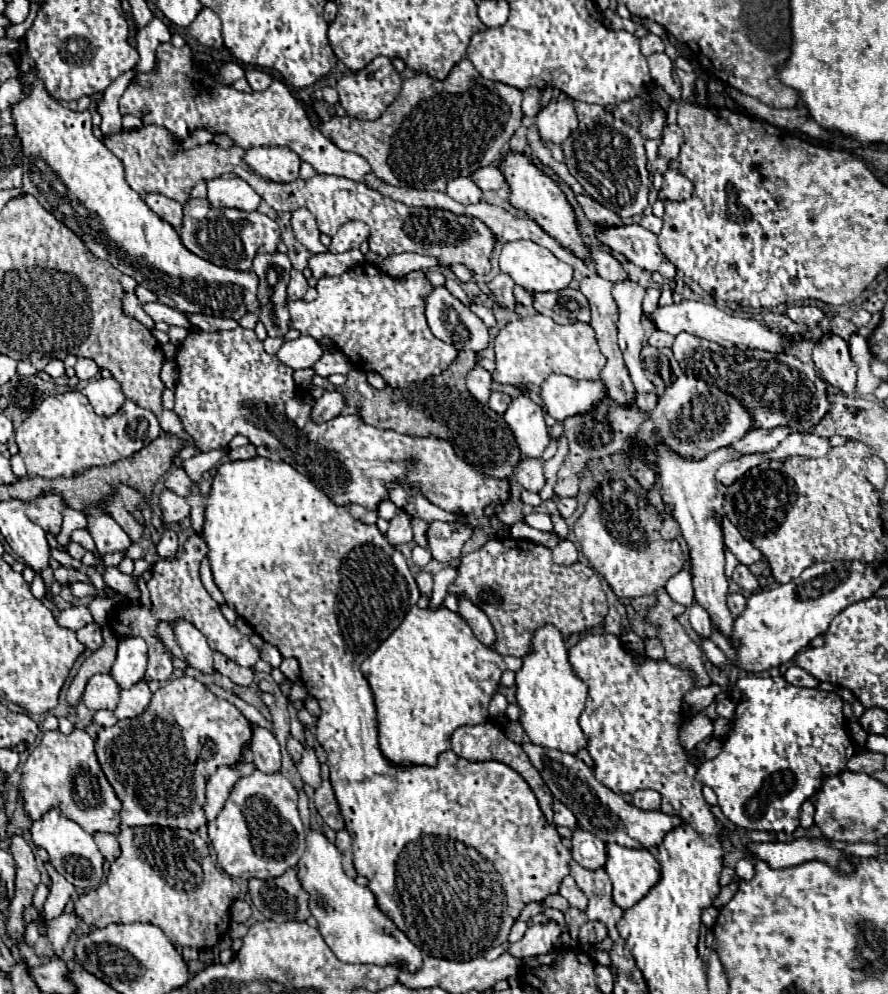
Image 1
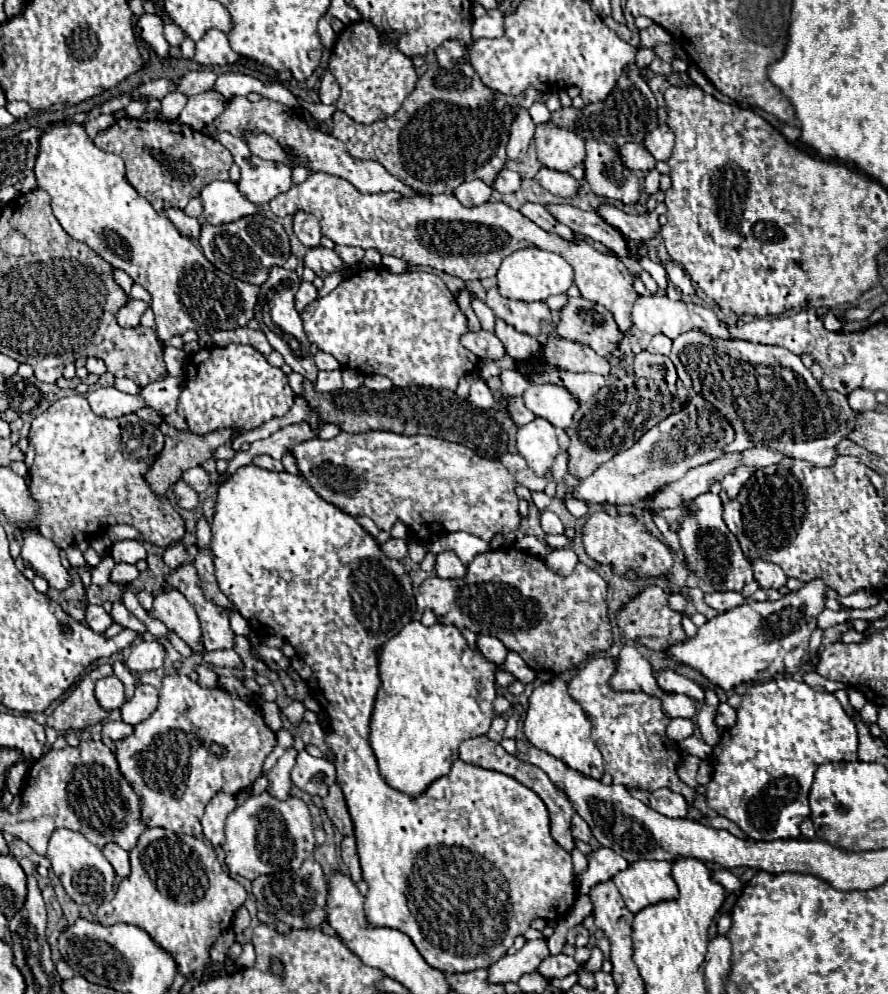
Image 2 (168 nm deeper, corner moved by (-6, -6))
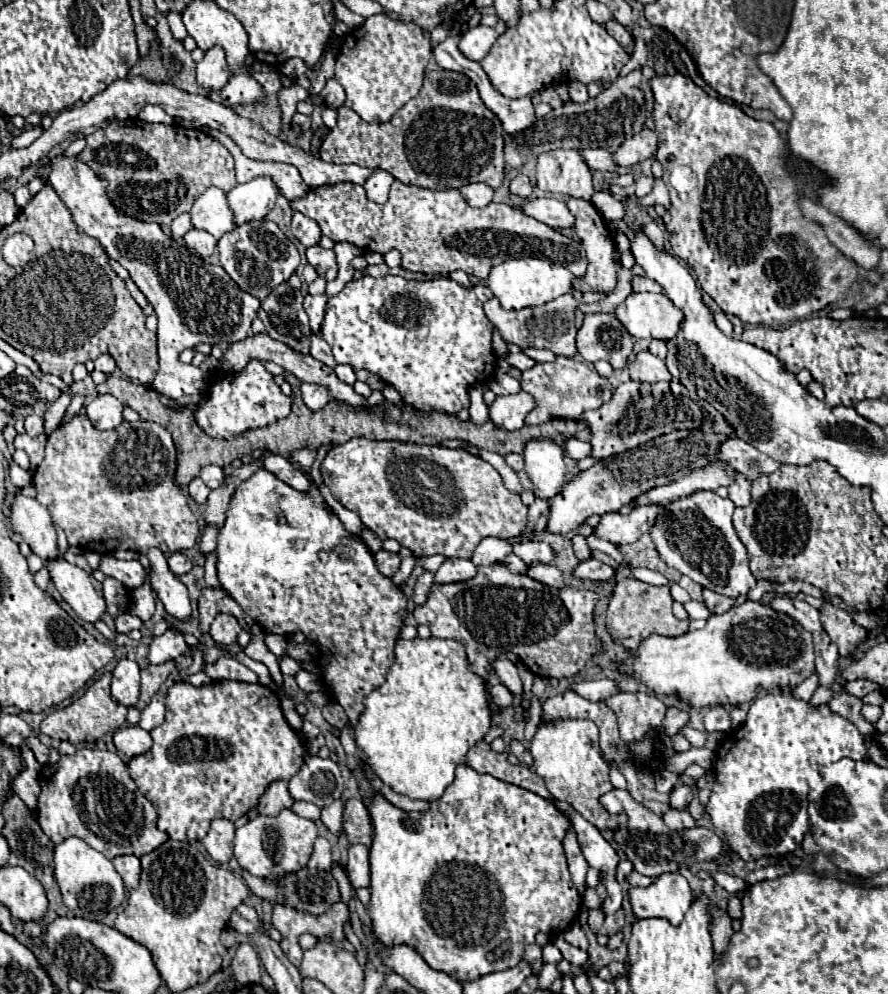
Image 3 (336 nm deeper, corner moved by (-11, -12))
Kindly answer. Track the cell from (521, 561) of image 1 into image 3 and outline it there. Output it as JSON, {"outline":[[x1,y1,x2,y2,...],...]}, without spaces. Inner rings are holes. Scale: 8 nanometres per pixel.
{"outline":[[505,564,479,566,477,576,467,582,457,584,433,584,429,600,413,610,417,624,425,624,433,638,453,638,463,644,469,670,485,680,485,660,493,662,505,652,517,654,531,672,541,674,541,678,571,678,575,676,591,654,601,650,601,642,595,636,593,608,597,604,597,594,589,590,575,588,549,588,541,582,531,580,527,574,511,574]]}

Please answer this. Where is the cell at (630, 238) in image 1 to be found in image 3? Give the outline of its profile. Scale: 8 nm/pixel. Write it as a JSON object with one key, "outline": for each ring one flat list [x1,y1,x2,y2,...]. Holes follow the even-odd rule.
{"outline":[[527,198,521,210,527,216,535,216,539,222,551,226,551,228,571,228,573,226,573,216,567,210,567,206,555,198]]}

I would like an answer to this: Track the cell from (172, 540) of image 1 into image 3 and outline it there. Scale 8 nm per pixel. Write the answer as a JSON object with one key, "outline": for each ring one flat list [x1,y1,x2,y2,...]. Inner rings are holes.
{"outline":[[173,552,169,556,169,568,175,576,181,576,193,568,193,562,183,554,183,552]]}

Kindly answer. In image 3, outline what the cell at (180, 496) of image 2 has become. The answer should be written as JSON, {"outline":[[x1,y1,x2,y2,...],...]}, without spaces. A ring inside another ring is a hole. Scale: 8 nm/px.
{"outline":[[195,478,195,480,189,484,189,494,191,494,191,498,193,498,197,504,205,504,209,492,211,492,211,490,205,486,205,482,203,482,201,478]]}

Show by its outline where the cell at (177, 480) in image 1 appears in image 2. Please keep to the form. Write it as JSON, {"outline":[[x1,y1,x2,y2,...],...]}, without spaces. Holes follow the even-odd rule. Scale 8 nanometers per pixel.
{"outline":[[196,466,196,468,186,470,186,472,182,474,182,480,188,482,188,486,192,486,192,488,196,490,196,494,206,492,206,488,210,486,210,482,208,482,210,478,208,478,208,474,202,470,202,466]]}

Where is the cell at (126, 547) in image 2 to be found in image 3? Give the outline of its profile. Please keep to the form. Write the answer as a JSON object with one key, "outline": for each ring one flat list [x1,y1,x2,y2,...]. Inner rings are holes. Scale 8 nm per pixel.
{"outline":[[109,554,101,556,99,570,105,576,119,580,123,586,135,590,147,582,147,570,139,564,139,560,117,560]]}

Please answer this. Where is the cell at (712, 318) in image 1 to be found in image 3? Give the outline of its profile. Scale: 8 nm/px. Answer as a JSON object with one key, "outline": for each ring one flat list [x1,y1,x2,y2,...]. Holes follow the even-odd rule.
{"outline":[[631,292,613,312,613,316,627,328,635,338,657,338,669,340,679,332,683,320,677,310,663,294]]}

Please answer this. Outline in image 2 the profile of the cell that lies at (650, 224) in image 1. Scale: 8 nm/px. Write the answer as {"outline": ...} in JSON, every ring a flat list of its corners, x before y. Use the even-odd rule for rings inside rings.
{"outline":[[602,204,598,208,598,214,614,228,618,228,626,238,634,238,634,240,654,240,658,236,658,232,662,230,660,222,658,222,658,212,650,210,642,216,632,216,622,212,616,206,610,204]]}

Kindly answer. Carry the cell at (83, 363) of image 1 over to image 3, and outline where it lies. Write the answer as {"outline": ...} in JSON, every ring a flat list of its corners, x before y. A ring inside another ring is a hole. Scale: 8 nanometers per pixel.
{"outline":[[107,352,97,356,95,358,95,370,101,370,101,372,113,372,115,370,115,360,113,356,109,356]]}

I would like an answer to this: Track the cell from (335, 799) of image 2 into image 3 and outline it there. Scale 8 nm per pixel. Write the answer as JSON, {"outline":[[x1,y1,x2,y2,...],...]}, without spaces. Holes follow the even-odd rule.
{"outline":[[347,800,343,810,343,830,351,844,365,844,371,846,373,842,373,824,371,816,365,810,365,804,361,800]]}

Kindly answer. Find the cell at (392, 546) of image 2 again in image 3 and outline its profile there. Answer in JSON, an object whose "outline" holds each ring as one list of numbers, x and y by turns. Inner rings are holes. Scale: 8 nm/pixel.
{"outline":[[379,550,375,554,375,564,379,568,379,572,387,578,391,578,397,570,399,570,399,554,393,554,393,552,387,552,387,550]]}

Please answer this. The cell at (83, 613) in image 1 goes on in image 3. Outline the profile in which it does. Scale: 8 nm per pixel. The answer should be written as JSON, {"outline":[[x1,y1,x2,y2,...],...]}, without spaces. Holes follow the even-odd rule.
{"outline":[[127,612,127,614,121,614,121,616,115,618,115,626,117,626,117,632,127,634,127,632,131,632,135,628,141,628,143,626,143,620]]}

